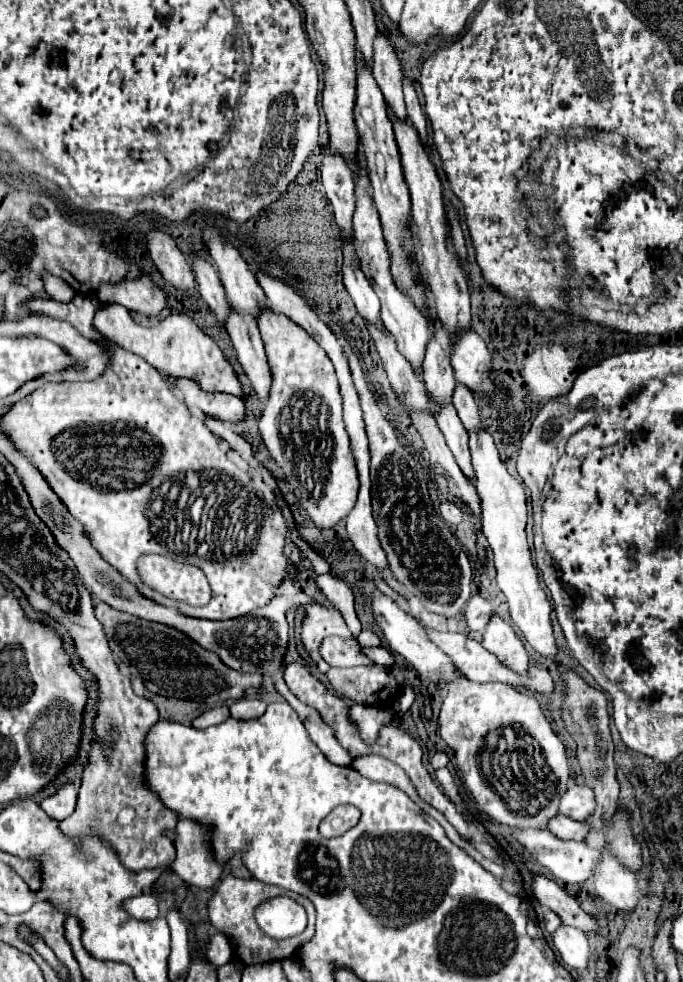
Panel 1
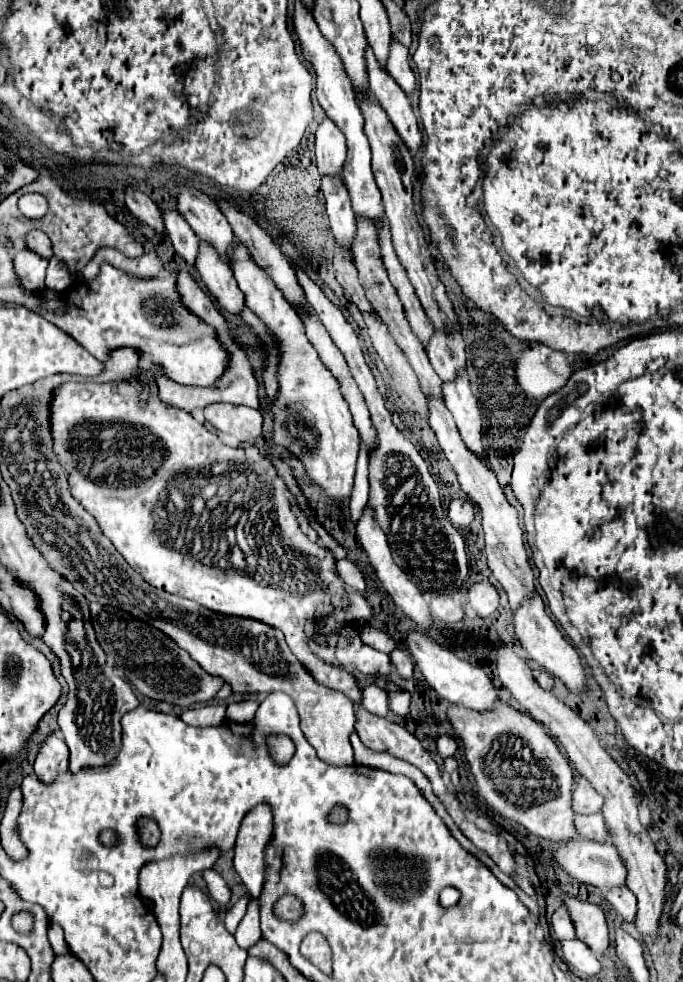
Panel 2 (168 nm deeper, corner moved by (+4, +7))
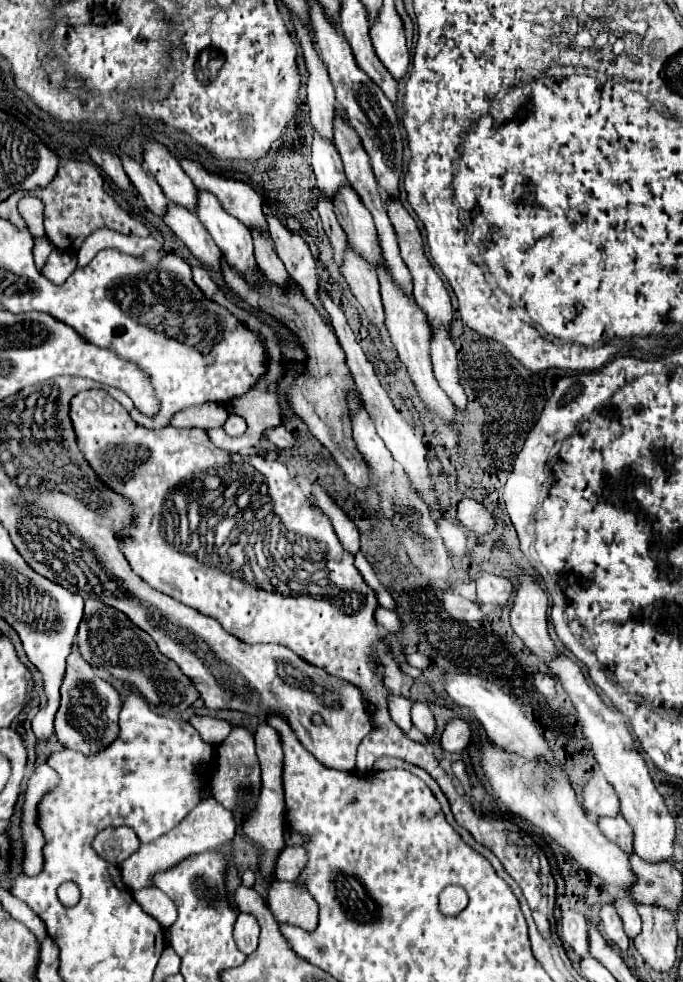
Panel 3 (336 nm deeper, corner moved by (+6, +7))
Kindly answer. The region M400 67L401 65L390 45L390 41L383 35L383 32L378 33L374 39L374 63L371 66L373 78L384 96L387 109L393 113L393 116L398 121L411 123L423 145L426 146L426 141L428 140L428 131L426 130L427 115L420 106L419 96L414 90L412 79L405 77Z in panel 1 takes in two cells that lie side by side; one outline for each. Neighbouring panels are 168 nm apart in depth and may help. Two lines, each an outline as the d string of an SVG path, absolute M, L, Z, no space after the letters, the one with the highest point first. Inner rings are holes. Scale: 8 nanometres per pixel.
M377 34L374 39L374 63L371 71L375 82L386 101L386 106L395 119L407 123L407 108L403 95L403 72L399 60L390 45L390 41L383 35Z
M403 77L403 95L405 98L405 106L407 108L407 119L416 129L418 137L426 146L428 140L428 131L426 130L427 115L419 102L419 96L412 83L412 79Z

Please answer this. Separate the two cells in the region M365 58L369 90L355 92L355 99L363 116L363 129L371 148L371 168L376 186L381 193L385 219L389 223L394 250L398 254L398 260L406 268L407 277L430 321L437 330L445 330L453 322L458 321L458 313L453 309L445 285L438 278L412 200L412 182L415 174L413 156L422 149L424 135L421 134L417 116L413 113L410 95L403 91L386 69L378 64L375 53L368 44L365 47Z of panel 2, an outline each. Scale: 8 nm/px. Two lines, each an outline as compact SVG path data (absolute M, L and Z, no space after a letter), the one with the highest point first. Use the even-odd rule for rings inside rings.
M368 44L365 47L365 58L369 91L378 99L386 114L390 116L407 149L412 156L415 156L422 149L424 135L421 134L417 116L413 113L410 95L403 91L386 69L378 64L375 53Z
M369 90L355 92L355 99L363 116L363 129L371 148L371 168L376 180L376 186L381 193L385 219L389 223L394 250L398 260L406 268L407 277L415 289L416 296L422 303L430 321L437 330L448 329L453 322L458 321L458 313L448 298L447 290L438 278L436 267L424 231L416 217L413 203L414 163L411 152L404 144L402 137L396 131L390 116L382 108L375 95Z

